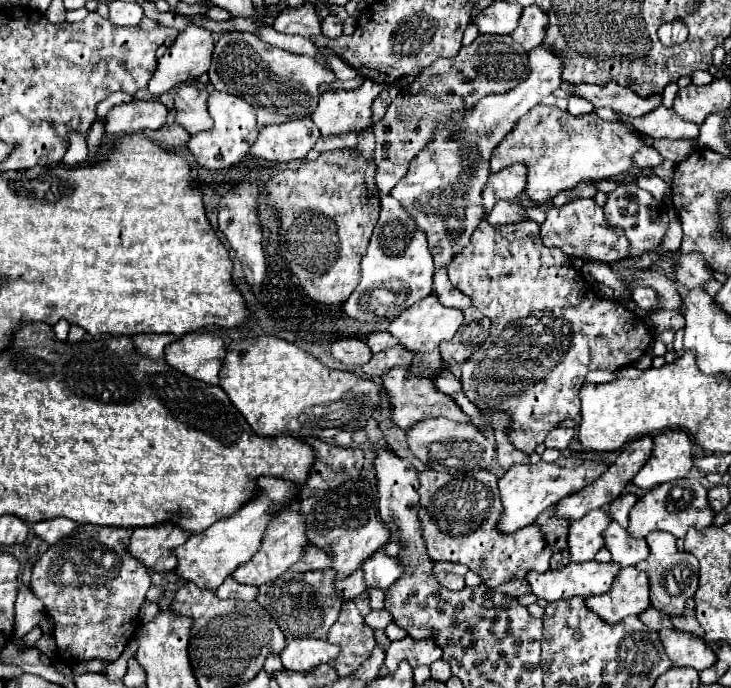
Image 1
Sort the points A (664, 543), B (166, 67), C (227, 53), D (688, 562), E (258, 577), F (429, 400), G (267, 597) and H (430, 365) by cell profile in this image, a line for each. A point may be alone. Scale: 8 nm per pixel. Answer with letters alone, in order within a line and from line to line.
A D
B
C
E
F
G
H

